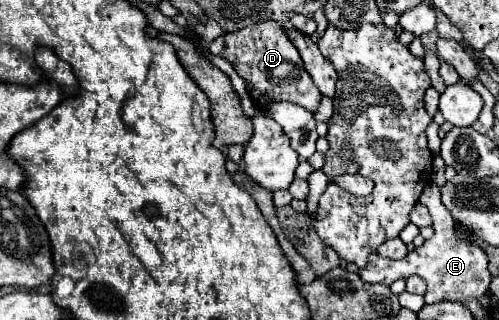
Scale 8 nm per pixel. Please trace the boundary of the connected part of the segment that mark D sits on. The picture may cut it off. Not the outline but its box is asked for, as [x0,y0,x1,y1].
[209,20,321,112]

